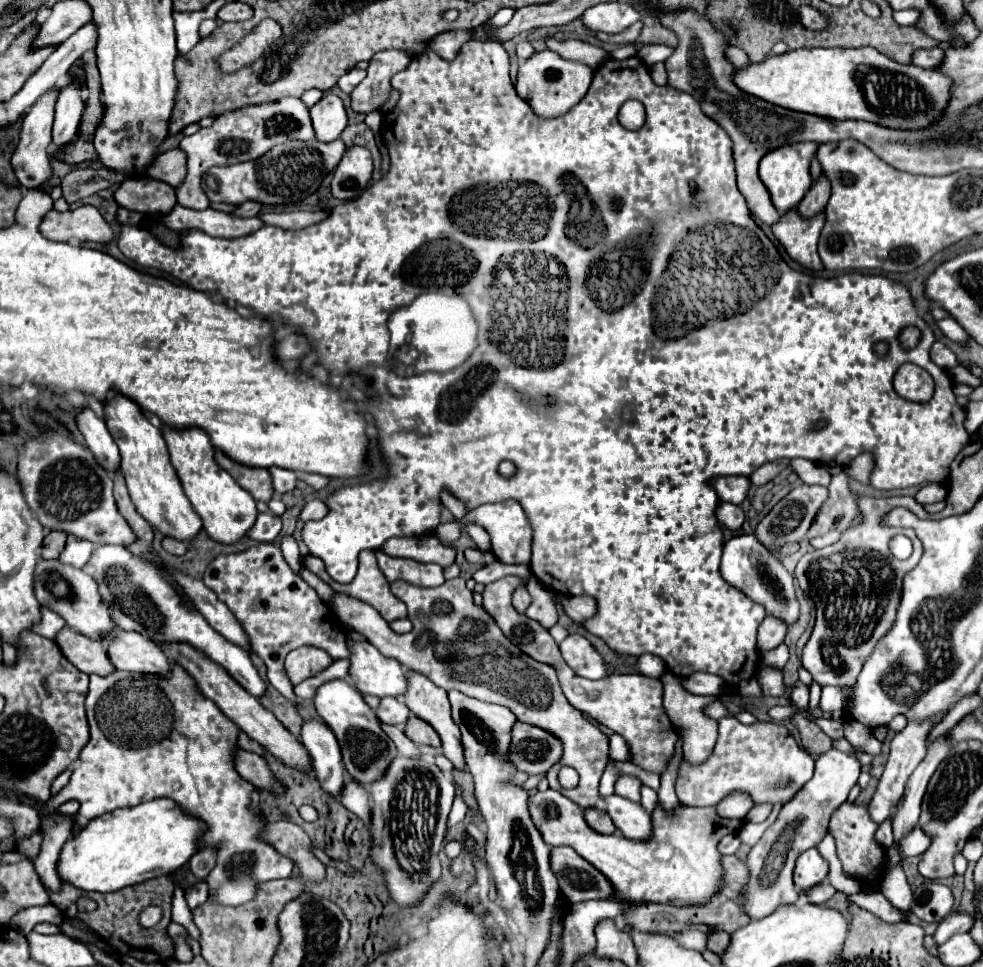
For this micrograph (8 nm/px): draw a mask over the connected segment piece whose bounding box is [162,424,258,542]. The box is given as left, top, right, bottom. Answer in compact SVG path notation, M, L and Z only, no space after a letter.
M162 424L164 438L170 452L170 462L178 472L182 488L192 502L194 510L200 514L204 530L210 538L218 542L236 542L246 536L256 520L256 502L254 498L236 484L236 480L222 470L214 460L214 446L210 436L202 428L172 428Z

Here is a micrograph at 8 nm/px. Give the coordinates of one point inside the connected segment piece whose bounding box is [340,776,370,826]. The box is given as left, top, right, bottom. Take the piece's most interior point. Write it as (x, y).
(355, 798)

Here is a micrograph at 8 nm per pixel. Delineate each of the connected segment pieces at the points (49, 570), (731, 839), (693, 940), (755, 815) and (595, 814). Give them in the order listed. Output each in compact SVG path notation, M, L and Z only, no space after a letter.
M40 560L36 564L34 592L42 606L58 612L70 628L74 628L76 632L80 632L84 636L102 638L104 634L108 634L114 628L114 622L110 620L110 610L100 600L96 582L78 568L60 564L60 560Z
M734 834L724 836L724 838L720 840L720 844L718 844L718 852L720 852L720 854L734 854L738 848L740 848L740 840L738 840L738 836L734 836Z
M688 930L688 932L678 932L678 934L668 934L668 936L674 936L684 948L692 948L692 950L706 950L706 940L708 936L702 934L702 932L696 932L696 930Z
M758 804L758 806L754 806L754 808L748 812L748 816L746 816L746 822L760 824L760 822L764 822L764 820L768 818L770 810L772 810L772 806L770 806L770 804Z
M590 808L590 810L584 810L584 818L586 822L600 834L612 834L616 830L616 826L612 824L612 818L608 816L606 810L600 810L600 808Z

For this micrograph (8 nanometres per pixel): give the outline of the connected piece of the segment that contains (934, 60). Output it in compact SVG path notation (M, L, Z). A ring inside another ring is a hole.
M932 48L932 50L916 50L912 62L920 68L938 68L940 60L944 60L944 50L942 48Z

